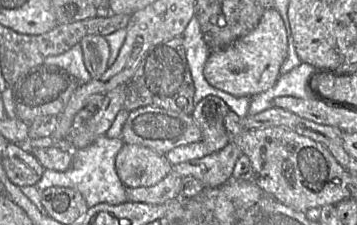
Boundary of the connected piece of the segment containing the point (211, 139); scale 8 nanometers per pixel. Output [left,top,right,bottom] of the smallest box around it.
[192,95,231,154]

